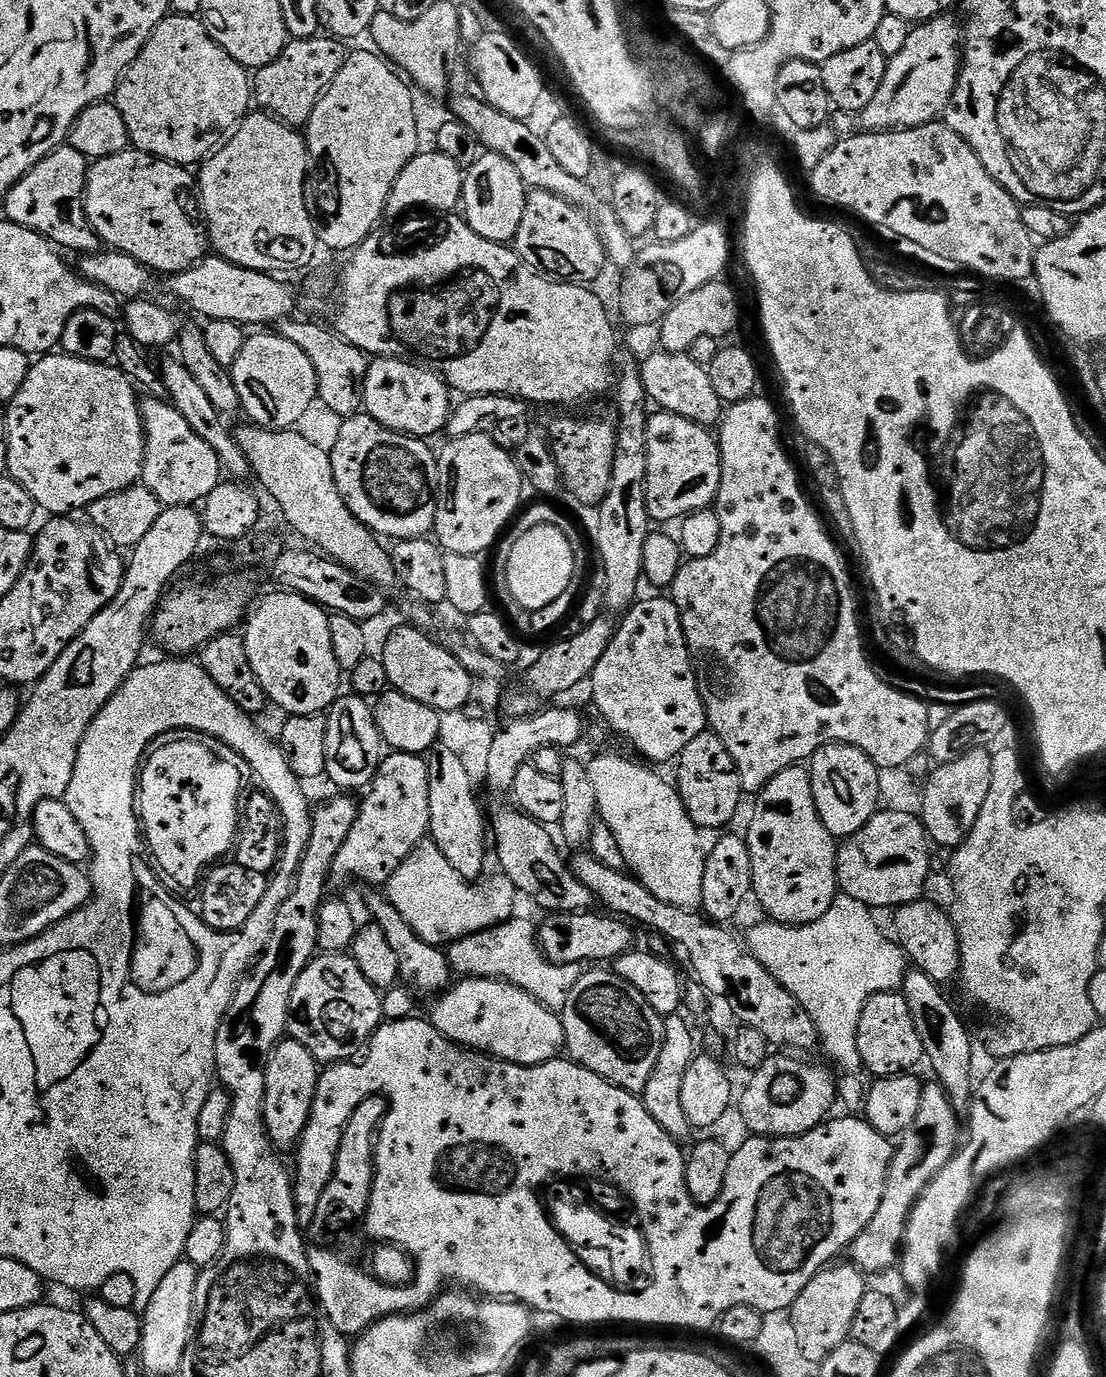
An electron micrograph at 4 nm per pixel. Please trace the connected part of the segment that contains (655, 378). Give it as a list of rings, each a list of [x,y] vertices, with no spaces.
[[[656,350],[653,356],[643,357],[640,370],[645,394],[657,409],[673,412],[695,424],[719,425],[722,402],[710,382],[710,374],[705,365],[694,362],[694,358],[682,352]]]

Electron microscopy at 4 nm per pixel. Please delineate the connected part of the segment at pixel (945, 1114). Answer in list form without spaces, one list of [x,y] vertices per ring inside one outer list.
[[[930,1082],[924,1084],[922,1090],[922,1103],[918,1105],[918,1114],[914,1117],[914,1122],[910,1122],[910,1126],[899,1137],[898,1143],[895,1145],[892,1161],[890,1162],[890,1170],[886,1178],[886,1190],[882,1194],[882,1202],[878,1206],[878,1214],[874,1214],[874,1218],[870,1218],[870,1222],[862,1230],[862,1234],[858,1234],[858,1238],[850,1245],[851,1263],[859,1268],[865,1274],[871,1272],[884,1272],[887,1268],[895,1269],[902,1255],[902,1245],[904,1242],[904,1227],[908,1225],[908,1219],[912,1213],[912,1207],[916,1205],[916,1199],[926,1190],[926,1186],[932,1181],[936,1175],[942,1170],[942,1166],[946,1166],[952,1161],[952,1157],[958,1151],[958,1139],[956,1140],[956,1131],[961,1131],[960,1126],[956,1122],[958,1113],[954,1105],[950,1102],[950,1098],[946,1094],[946,1090],[938,1082]]]

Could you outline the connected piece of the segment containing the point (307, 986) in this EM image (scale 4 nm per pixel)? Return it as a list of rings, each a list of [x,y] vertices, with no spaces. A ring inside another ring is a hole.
[[[320,954],[311,960],[302,970],[298,982],[294,982],[294,990],[290,994],[288,1007],[287,1035],[298,1041],[314,1058],[324,1066],[331,1066],[353,1059],[356,1051],[363,1049],[376,1033],[382,1023],[382,996],[370,982],[366,982],[366,974],[358,970],[358,966],[348,954]]]

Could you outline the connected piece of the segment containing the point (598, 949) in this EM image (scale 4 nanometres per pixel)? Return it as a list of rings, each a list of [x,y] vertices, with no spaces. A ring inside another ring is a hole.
[[[596,910],[583,912],[561,912],[548,914],[538,924],[538,939],[544,957],[558,966],[570,964],[587,965],[587,960],[614,962],[622,954],[633,951],[631,923],[612,914],[601,914]],[[604,915],[604,916],[599,916]]]

